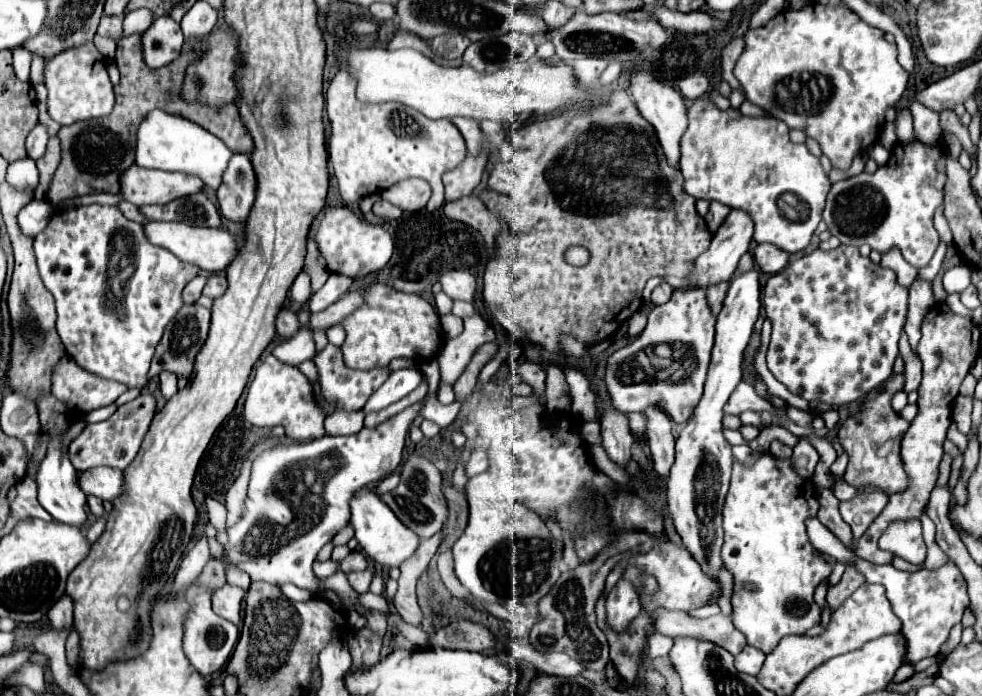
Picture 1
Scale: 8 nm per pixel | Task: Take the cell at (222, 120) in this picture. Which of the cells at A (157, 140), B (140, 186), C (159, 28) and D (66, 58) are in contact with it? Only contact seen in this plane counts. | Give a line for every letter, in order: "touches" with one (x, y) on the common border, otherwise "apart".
A: touches (190, 121)
B: touches (123, 173)
C: touches (144, 60)
D: touches (98, 116)

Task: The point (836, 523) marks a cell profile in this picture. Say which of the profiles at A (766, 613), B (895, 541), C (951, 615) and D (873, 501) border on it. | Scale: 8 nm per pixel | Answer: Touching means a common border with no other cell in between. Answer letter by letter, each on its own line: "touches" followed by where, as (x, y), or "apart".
A: touches (818, 501)
B: apart
C: touches (834, 535)
D: touches (845, 521)

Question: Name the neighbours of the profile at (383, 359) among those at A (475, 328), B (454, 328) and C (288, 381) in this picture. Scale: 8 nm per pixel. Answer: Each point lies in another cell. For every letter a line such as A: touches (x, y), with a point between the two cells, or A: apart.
A: touches (439, 347)
B: touches (441, 328)
C: apart

